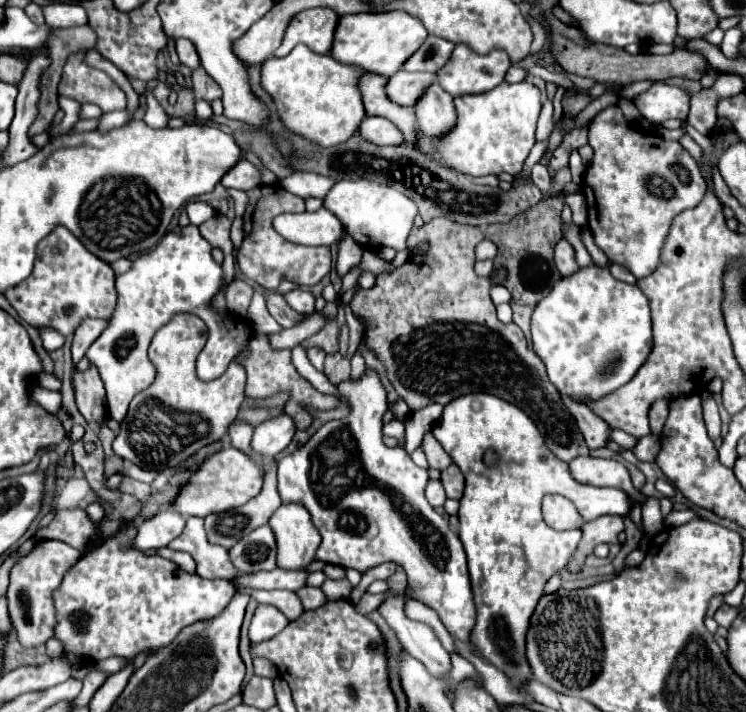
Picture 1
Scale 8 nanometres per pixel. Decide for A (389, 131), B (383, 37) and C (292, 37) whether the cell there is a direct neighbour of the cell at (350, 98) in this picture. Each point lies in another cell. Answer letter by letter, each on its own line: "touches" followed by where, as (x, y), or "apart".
A: touches (360, 123)
B: touches (347, 63)
C: touches (306, 46)

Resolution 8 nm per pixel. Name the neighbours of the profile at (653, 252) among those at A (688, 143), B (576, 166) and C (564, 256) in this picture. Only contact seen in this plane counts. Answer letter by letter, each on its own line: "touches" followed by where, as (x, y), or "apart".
A: touches (688, 151)
B: touches (584, 175)
C: apart

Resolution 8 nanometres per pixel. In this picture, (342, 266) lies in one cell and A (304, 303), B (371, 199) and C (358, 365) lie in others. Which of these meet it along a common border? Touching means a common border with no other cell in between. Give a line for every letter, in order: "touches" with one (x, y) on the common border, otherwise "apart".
A: apart
B: touches (353, 238)
C: apart

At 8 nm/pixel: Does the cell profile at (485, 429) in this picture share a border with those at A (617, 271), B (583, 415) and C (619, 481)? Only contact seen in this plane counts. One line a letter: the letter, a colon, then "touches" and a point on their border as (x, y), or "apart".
A: apart
B: apart
C: touches (598, 486)

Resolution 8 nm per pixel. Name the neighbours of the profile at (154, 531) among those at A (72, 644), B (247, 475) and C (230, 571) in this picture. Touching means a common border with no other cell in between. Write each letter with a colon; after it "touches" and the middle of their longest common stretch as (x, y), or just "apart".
A: touches (133, 538)
B: touches (178, 512)
C: touches (180, 533)

